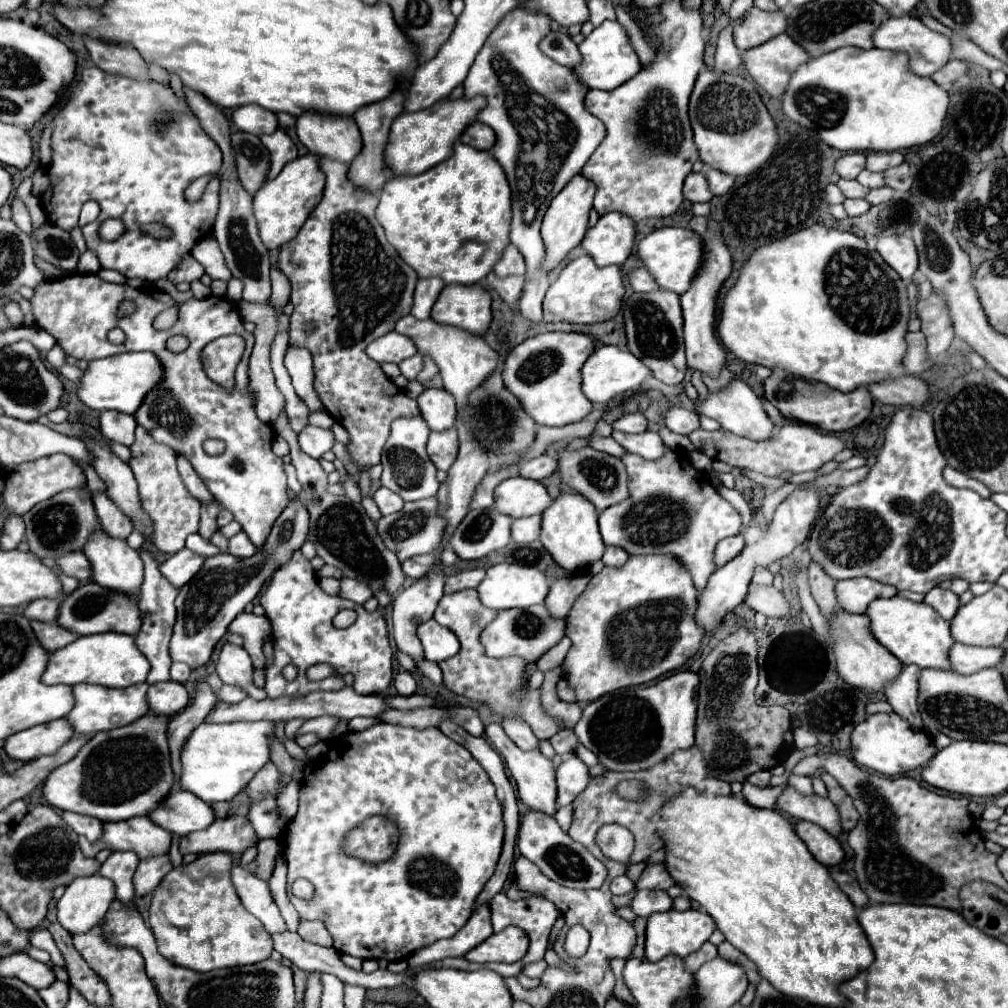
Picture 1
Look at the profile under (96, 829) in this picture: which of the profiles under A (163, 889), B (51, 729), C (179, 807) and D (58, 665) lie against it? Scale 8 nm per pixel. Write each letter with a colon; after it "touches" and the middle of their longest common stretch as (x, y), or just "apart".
A: apart
B: apart
C: apart
D: apart

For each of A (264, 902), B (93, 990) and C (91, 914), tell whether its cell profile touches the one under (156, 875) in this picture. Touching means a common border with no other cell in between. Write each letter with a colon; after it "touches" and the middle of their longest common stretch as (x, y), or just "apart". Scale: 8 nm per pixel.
A: apart
B: apart
C: apart

